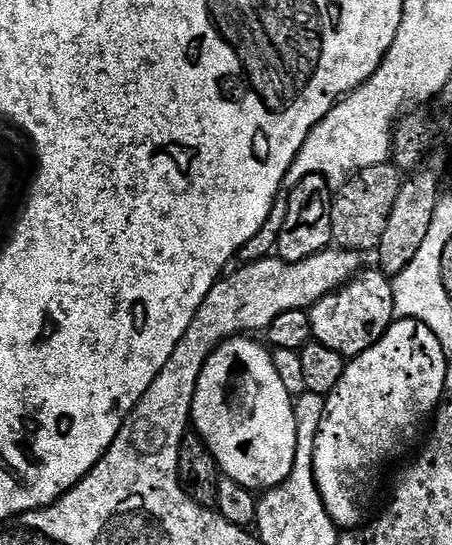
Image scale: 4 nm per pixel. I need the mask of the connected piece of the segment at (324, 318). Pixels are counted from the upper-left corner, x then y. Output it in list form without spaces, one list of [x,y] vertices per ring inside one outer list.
[[[378,268],[365,270],[359,271],[347,284],[324,296],[308,310],[313,339],[345,358],[361,356],[374,342],[381,340],[395,319],[391,279]]]

